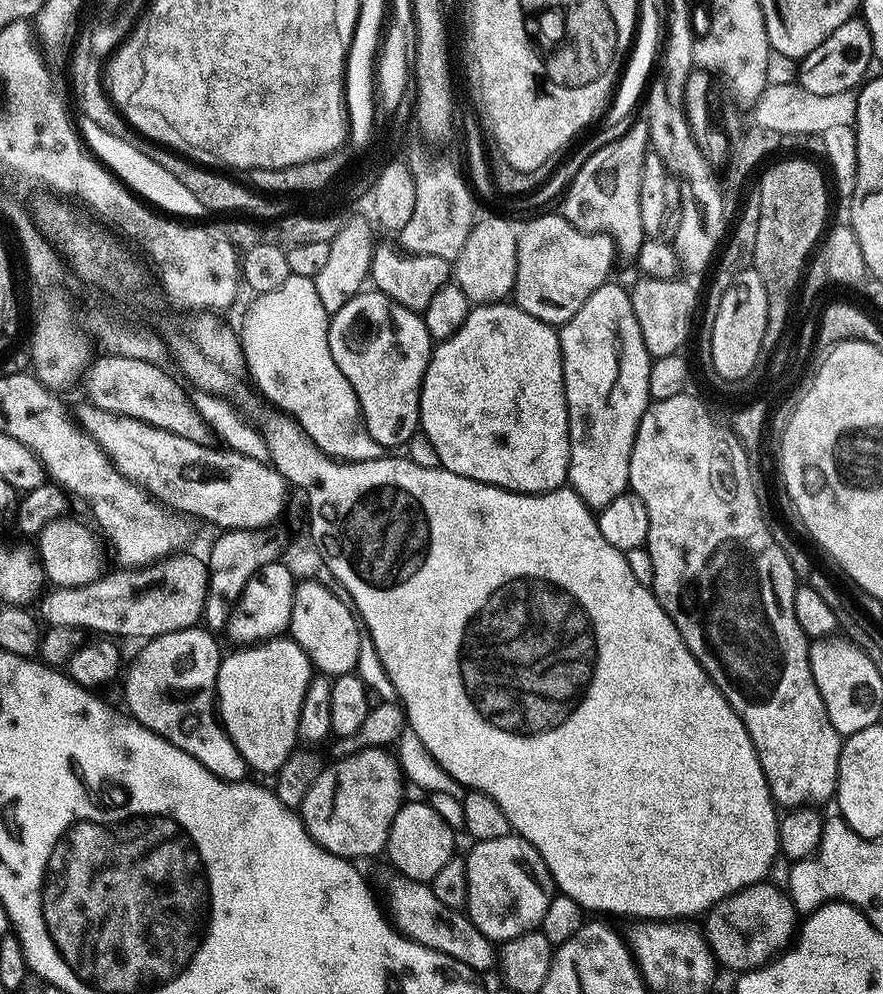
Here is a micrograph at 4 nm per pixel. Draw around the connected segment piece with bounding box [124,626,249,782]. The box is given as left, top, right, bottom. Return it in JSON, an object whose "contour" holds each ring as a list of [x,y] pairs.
{"contour":[[[204,626],[151,637],[128,672],[124,700],[128,703],[127,711],[132,719],[143,728],[150,729],[163,740],[169,740],[202,762],[202,766],[218,778],[240,782],[245,779],[244,772],[249,771],[248,763],[241,758],[240,751],[224,731],[214,711],[222,651],[213,638]]]}

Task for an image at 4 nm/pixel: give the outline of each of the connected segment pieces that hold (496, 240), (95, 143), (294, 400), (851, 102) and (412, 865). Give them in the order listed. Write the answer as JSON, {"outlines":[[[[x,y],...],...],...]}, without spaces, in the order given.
{"outlines":[[[[484,216],[475,221],[454,261],[454,283],[459,286],[473,305],[498,304],[507,301],[516,287],[516,238],[518,232],[508,220],[500,216]]],[[[84,117],[79,119],[78,132],[91,154],[110,170],[131,193],[145,203],[154,204],[168,212],[167,215],[186,220],[196,220],[198,219],[196,217],[205,215],[206,210],[198,198],[195,198],[194,194],[190,193],[190,190],[183,186],[178,178],[174,178],[168,170],[163,169],[152,158],[147,158],[137,147],[116,138],[114,134],[107,133],[102,127]]],[[[289,276],[286,282],[282,282],[282,286],[278,286],[278,290],[273,292],[261,292],[255,297],[256,300],[244,312],[244,317],[241,318],[240,324],[238,323],[238,335],[240,338],[240,345],[244,351],[244,366],[248,369],[248,375],[251,383],[254,385],[255,391],[261,397],[267,398],[274,404],[279,411],[287,413],[293,421],[297,420],[300,423],[299,431],[303,435],[310,437],[315,444],[328,453],[333,458],[347,458],[349,461],[355,462],[358,460],[374,460],[381,455],[382,449],[379,444],[376,444],[368,436],[367,432],[360,430],[357,431],[356,444],[352,441],[352,419],[357,419],[358,405],[356,403],[356,395],[350,386],[350,382],[346,378],[346,374],[342,374],[342,370],[338,370],[338,362],[334,362],[334,358],[330,354],[330,342],[328,341],[328,322],[330,315],[323,309],[322,301],[318,298],[318,293],[315,290],[315,282],[313,277],[310,276]]],[[[772,82],[765,87],[763,94],[756,99],[754,111],[756,111],[755,123],[780,132],[781,137],[808,136],[811,132],[823,134],[829,130],[830,126],[846,126],[855,121],[856,96],[851,91],[840,94],[812,94],[810,90],[800,87],[799,83],[796,82],[792,82],[792,84],[775,84]]],[[[404,802],[390,826],[386,856],[396,863],[395,871],[410,879],[430,882],[448,860],[453,859],[452,840],[454,829],[439,816],[428,802]]]]}

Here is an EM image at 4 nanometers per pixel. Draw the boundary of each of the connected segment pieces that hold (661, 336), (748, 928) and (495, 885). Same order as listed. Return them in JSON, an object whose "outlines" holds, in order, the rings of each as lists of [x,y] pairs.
{"outlines":[[[[640,278],[636,285],[631,285],[634,318],[638,318],[638,330],[642,330],[642,342],[649,357],[655,358],[680,352],[692,332],[692,315],[696,312],[696,292],[686,281],[680,279]]],[[[768,883],[751,884],[741,892],[719,900],[703,917],[704,939],[723,967],[725,964],[728,968],[737,968],[740,974],[763,969],[772,960],[771,956],[779,957],[793,943],[798,928],[797,910],[781,889],[780,893]]],[[[509,834],[497,840],[482,840],[471,846],[473,848],[466,855],[468,919],[485,938],[493,942],[513,940],[527,932],[537,931],[546,914],[550,892],[524,869],[524,859],[530,856],[525,841],[515,834]]]]}

